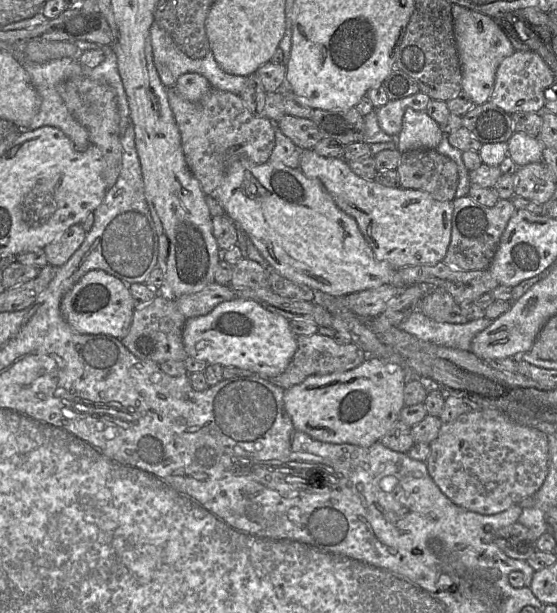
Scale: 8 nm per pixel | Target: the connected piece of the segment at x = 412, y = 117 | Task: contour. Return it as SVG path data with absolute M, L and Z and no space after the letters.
M407 109L395 142L397 150L404 153L411 150L435 149L442 136L439 125L425 111Z

